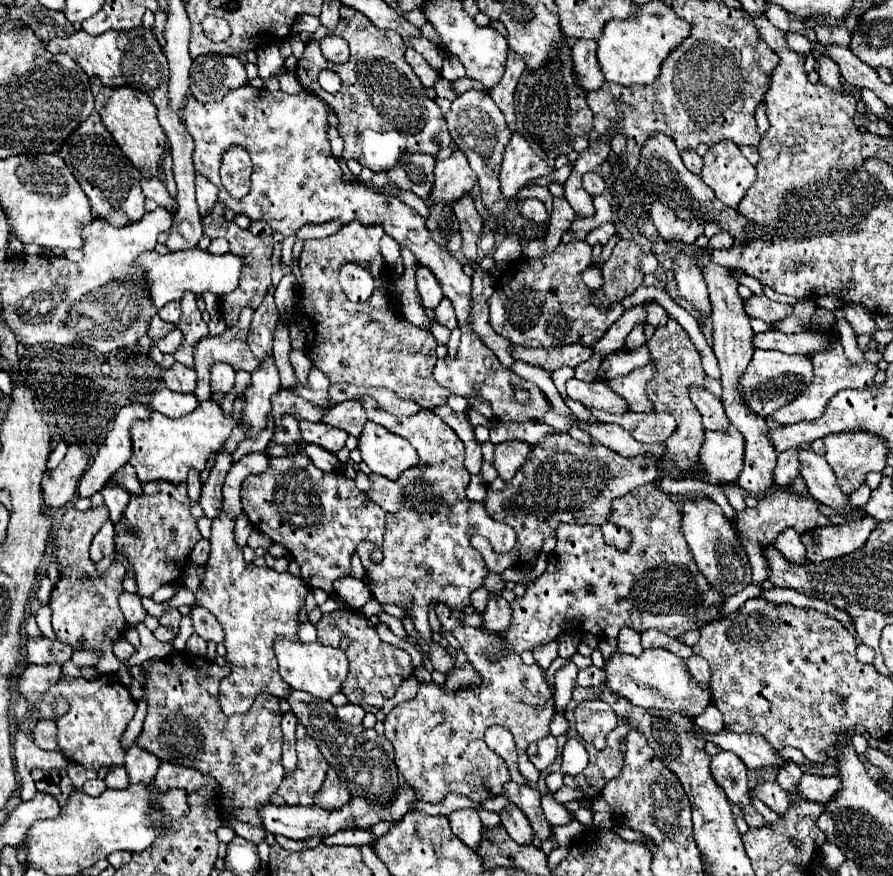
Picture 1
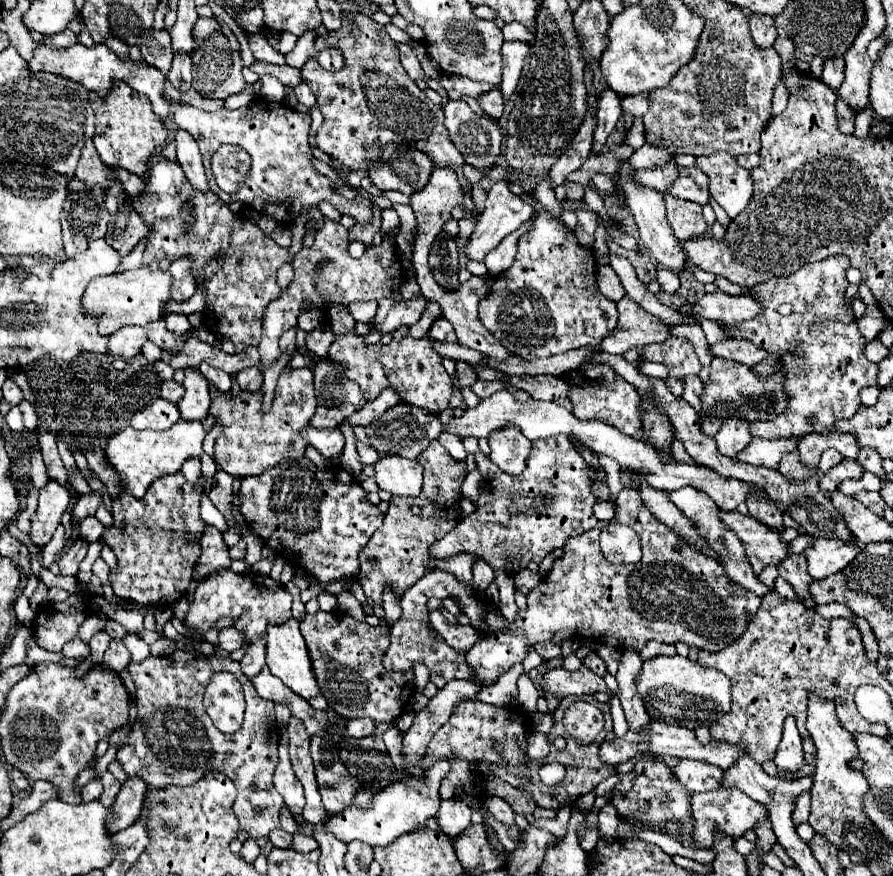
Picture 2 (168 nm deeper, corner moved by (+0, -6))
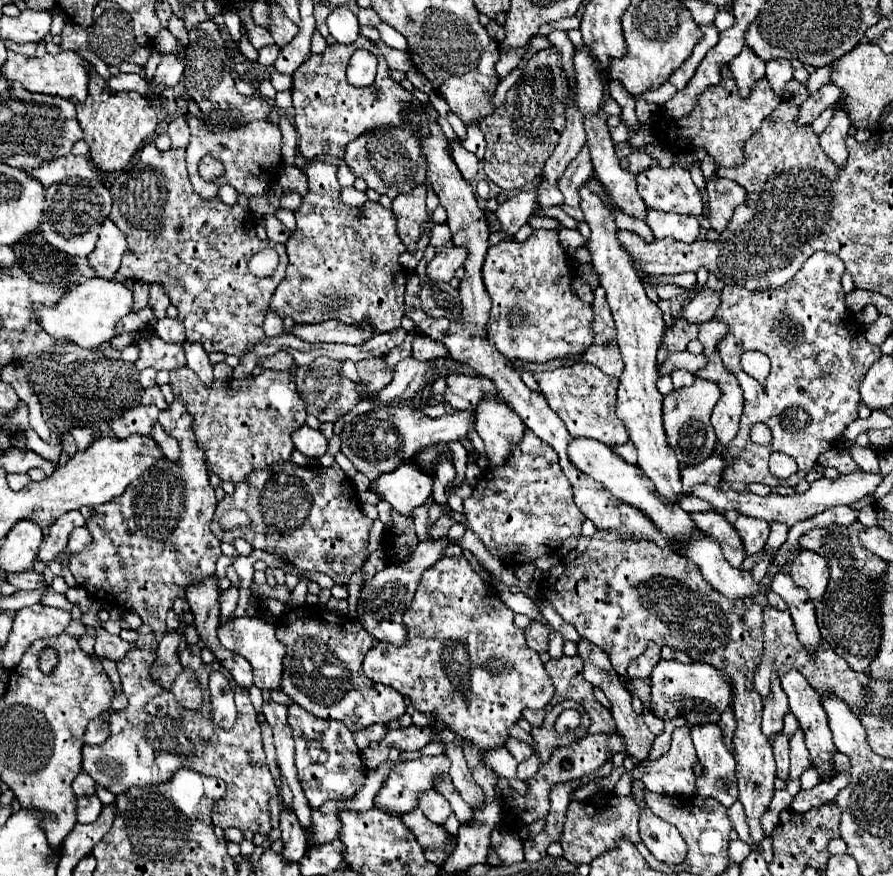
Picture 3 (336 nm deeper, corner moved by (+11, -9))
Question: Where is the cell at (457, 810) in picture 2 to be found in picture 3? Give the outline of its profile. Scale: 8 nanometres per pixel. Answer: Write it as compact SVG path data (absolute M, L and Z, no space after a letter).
M433 790L421 794L419 808L423 810L423 814L425 814L433 824L439 824L439 826L443 826L445 820L447 820L447 816L451 814L449 802L445 802L445 798L441 798L441 794L437 794L437 792L433 792Z

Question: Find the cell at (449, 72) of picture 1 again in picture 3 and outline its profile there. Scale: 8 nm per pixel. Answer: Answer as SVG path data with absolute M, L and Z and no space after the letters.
M478 123L471 124L466 127L467 128L467 138L462 141L463 147L469 151L474 153L477 158L481 161L483 160L483 156L485 154L486 142L481 132Z

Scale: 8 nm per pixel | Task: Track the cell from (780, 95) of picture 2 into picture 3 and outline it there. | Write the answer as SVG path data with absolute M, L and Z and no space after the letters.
M771 60L767 62L767 80L771 84L771 88L781 94L785 84L793 78L793 68L791 68L791 62L789 60Z

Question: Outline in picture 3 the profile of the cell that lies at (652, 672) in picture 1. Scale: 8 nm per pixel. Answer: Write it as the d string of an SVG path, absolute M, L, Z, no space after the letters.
M661 660L649 676L649 686L651 686L653 714L663 720L683 714L689 726L719 722L721 714L729 706L733 706L733 686L725 680L721 670L705 662L683 664L679 660L669 660L669 662Z

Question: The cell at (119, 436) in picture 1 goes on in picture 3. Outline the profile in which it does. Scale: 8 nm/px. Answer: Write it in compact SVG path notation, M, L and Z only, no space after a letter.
M73 510L63 514L51 528L49 532L43 536L43 542L39 546L39 560L43 560L45 564L55 560L67 546L67 538L73 532L73 528L77 526L85 526L85 518L81 516L81 512Z

